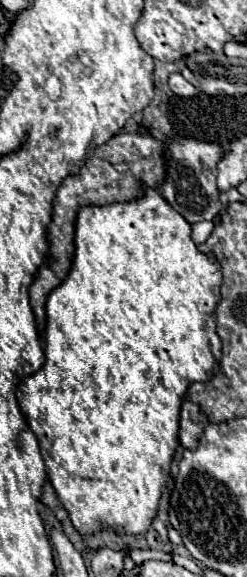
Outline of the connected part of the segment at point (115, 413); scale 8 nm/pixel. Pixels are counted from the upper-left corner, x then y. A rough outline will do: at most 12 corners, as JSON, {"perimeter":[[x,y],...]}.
{"perimeter":[[85,205],[17,385],[81,533],[151,527],[221,265]]}

